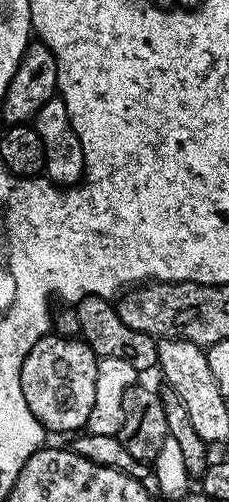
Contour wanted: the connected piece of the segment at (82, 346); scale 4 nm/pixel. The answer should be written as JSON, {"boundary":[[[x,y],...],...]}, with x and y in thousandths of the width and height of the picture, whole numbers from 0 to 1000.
{"boundary":[[[210,665],[127,697],[92,729],[92,785],[109,785],[109,809],[127,809],[144,833],[162,833],[210,863],[328,865],[376,855],[389,817],[406,817],[406,783],[424,777],[432,721],[437,711],[358,673]]]}

